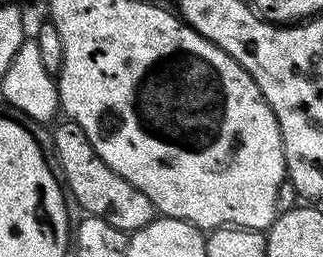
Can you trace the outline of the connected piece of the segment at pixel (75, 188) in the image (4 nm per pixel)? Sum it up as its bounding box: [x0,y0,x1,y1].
[54,122,154,233]

